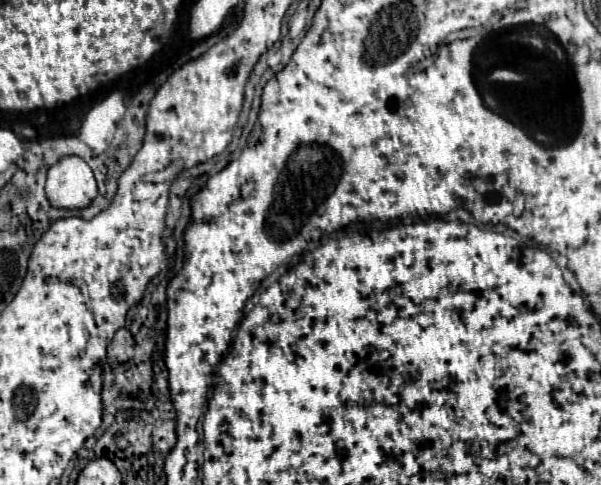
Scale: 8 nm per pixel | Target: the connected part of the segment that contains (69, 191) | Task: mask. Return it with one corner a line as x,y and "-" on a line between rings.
66,156
48,170
46,196
54,208
86,208
96,192
94,174
80,156

